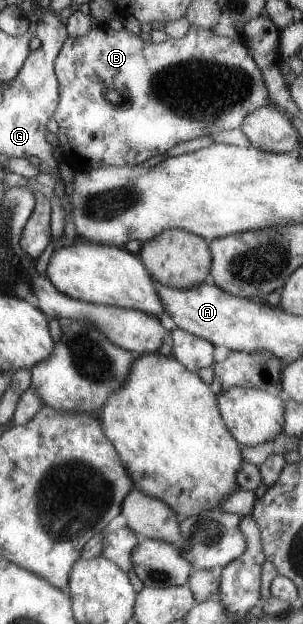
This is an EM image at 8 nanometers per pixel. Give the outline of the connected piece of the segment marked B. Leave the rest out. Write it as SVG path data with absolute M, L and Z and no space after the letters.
M98 26L90 29L82 36L72 36L69 34L60 47L60 52L57 54L54 62L55 73L59 82L59 101L58 108L55 110L53 117L59 124L57 137L61 156L63 157L63 165L65 168L71 167L73 171L84 171L85 169L96 169L102 166L113 165L137 166L149 160L152 156L164 154L179 142L189 141L196 137L210 137L211 134L217 132L239 129L242 127L246 116L249 116L254 110L272 103L264 84L262 70L254 62L252 56L248 54L247 47L237 38L231 39L217 35L213 29L206 30L191 26L182 38L175 39L170 37L165 42L154 43L152 41L144 42L140 35L131 33L125 28L116 31L108 26Z

